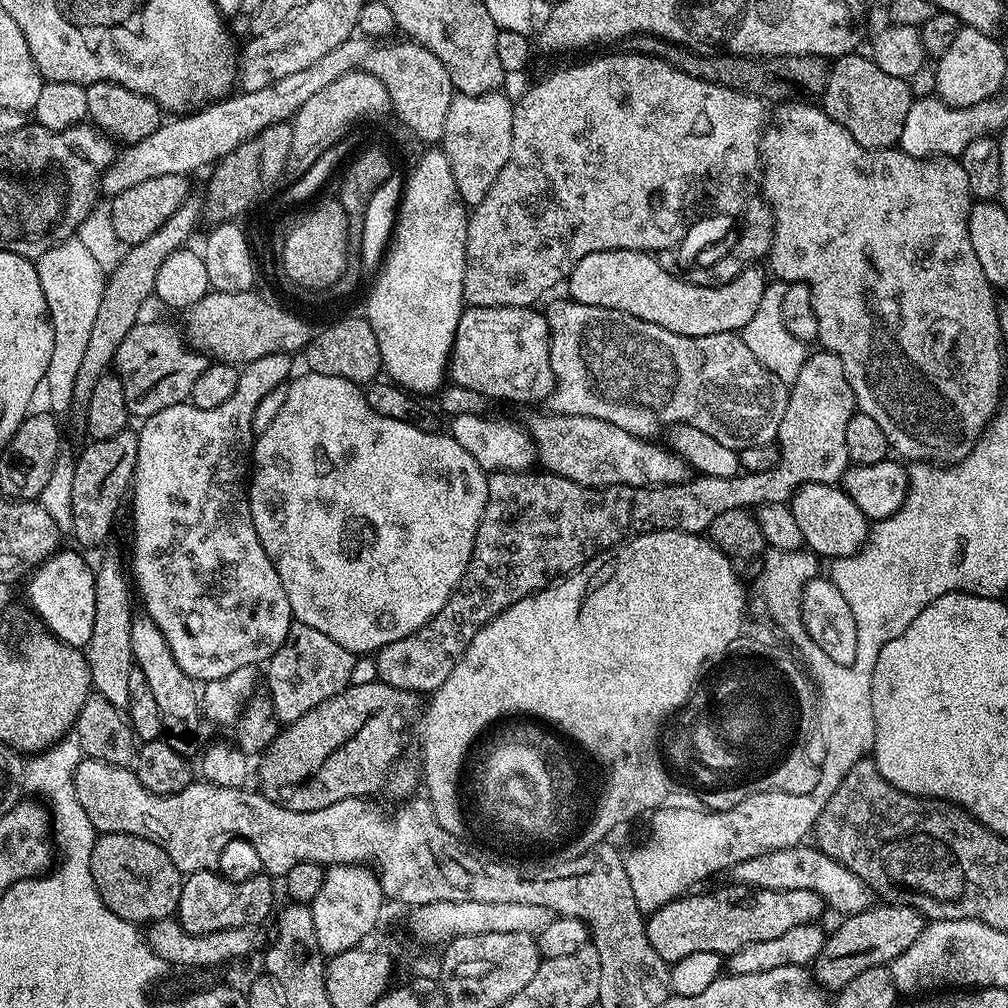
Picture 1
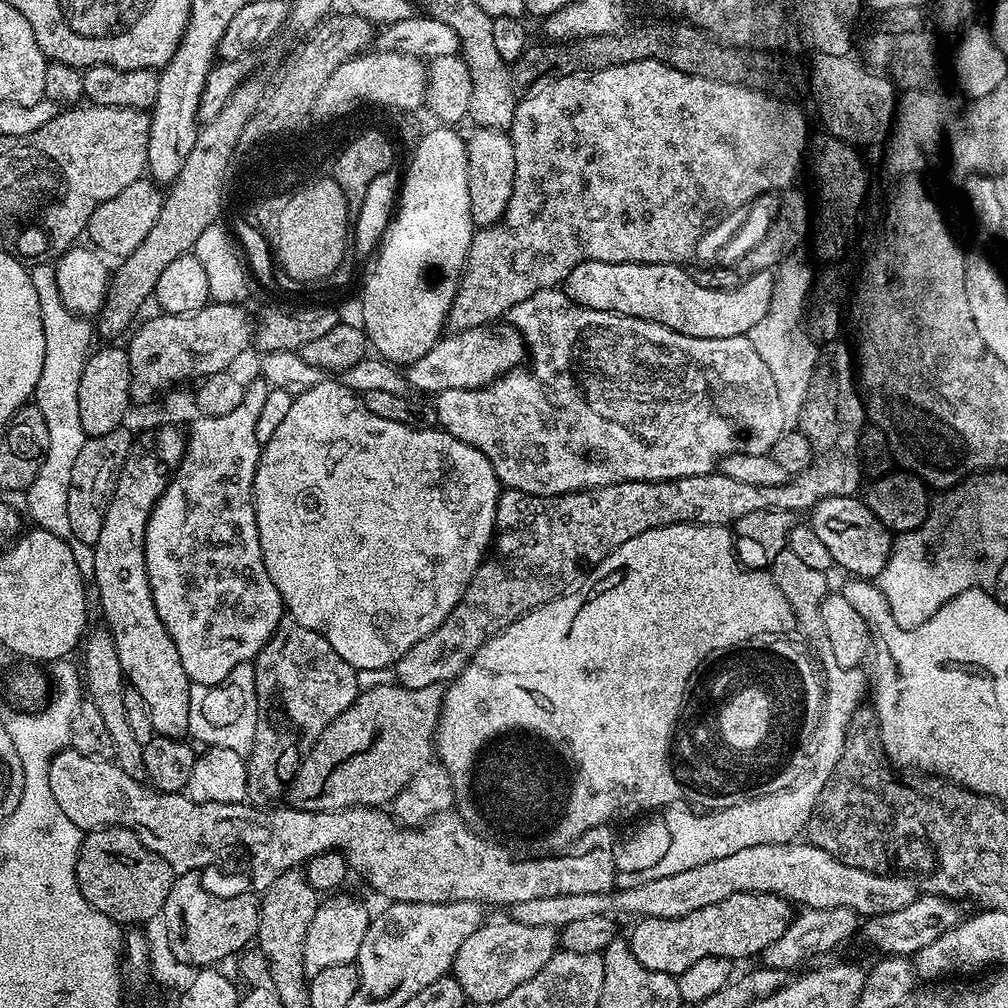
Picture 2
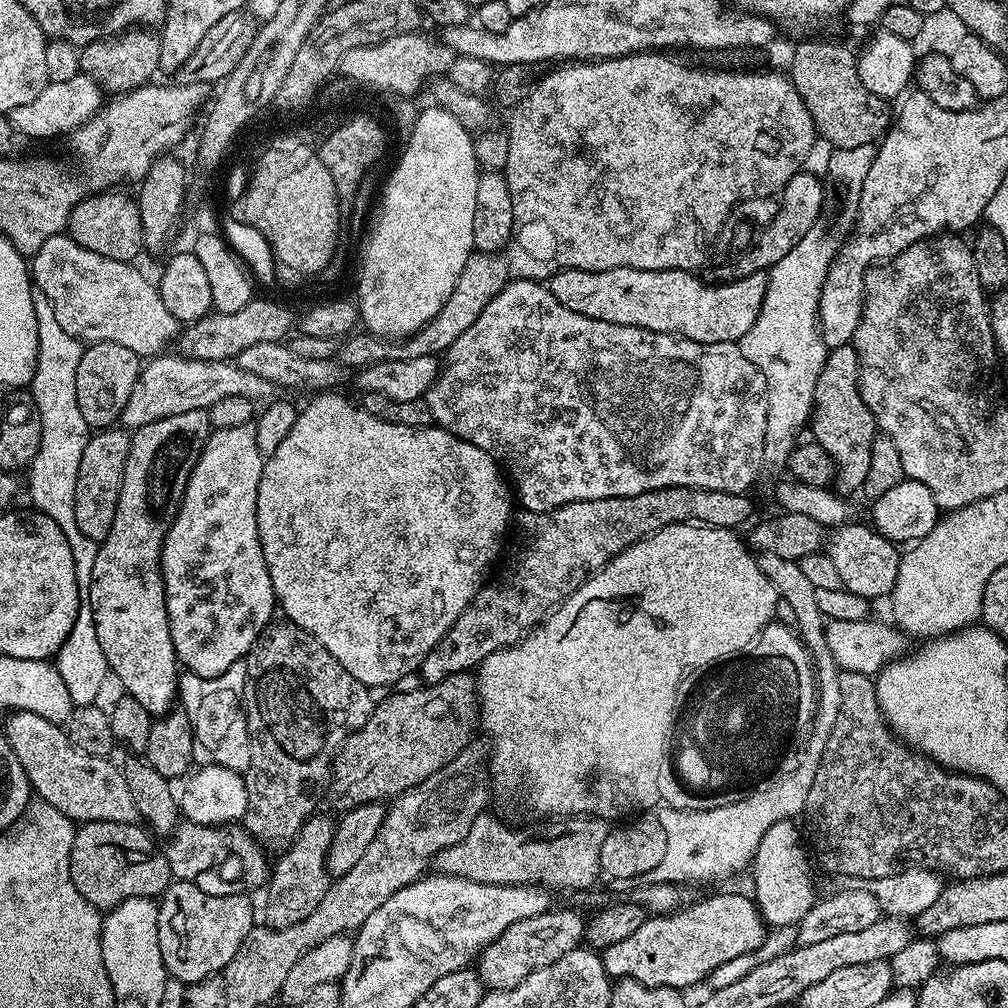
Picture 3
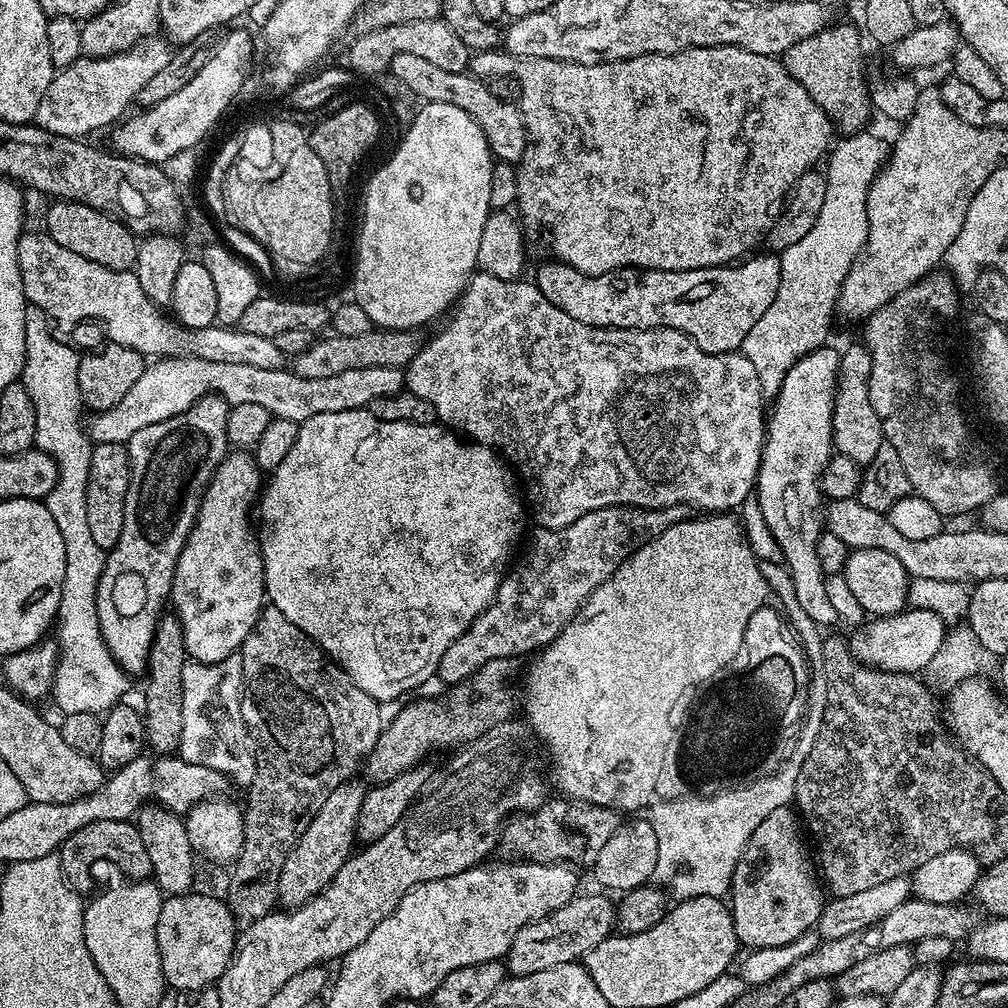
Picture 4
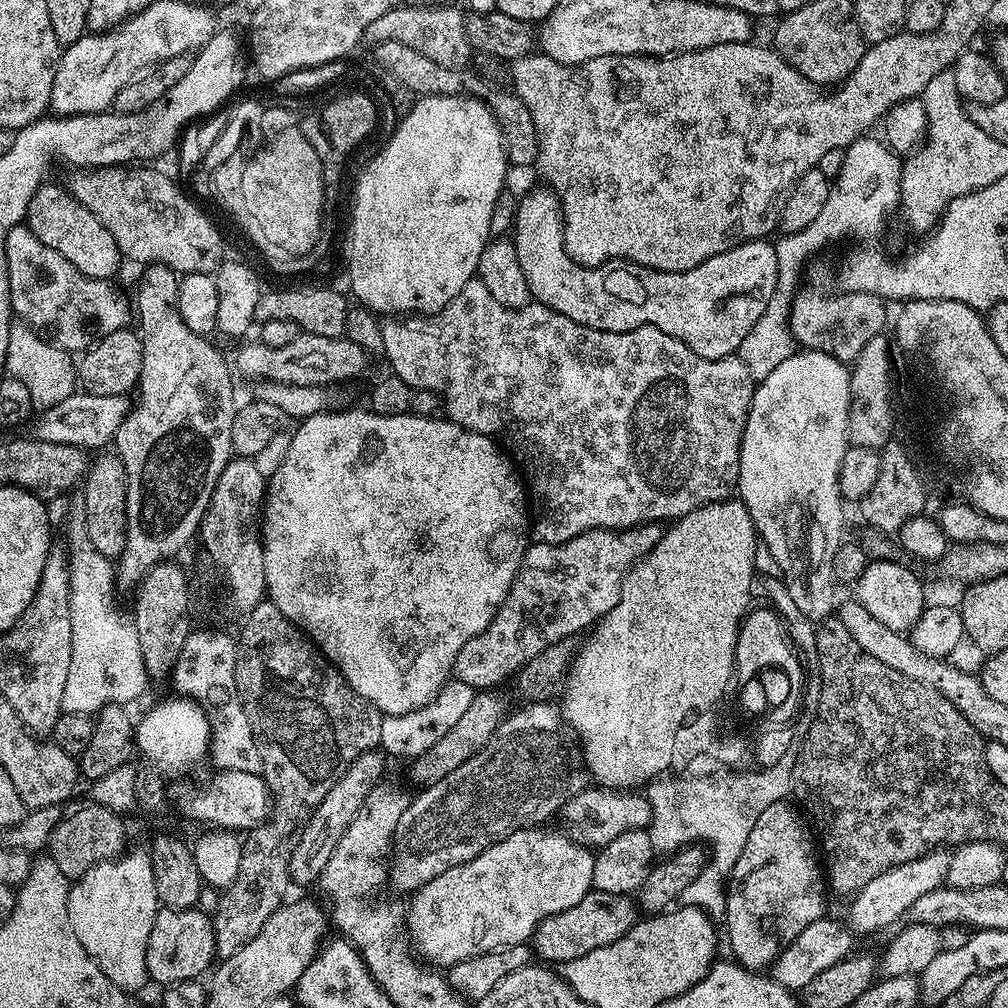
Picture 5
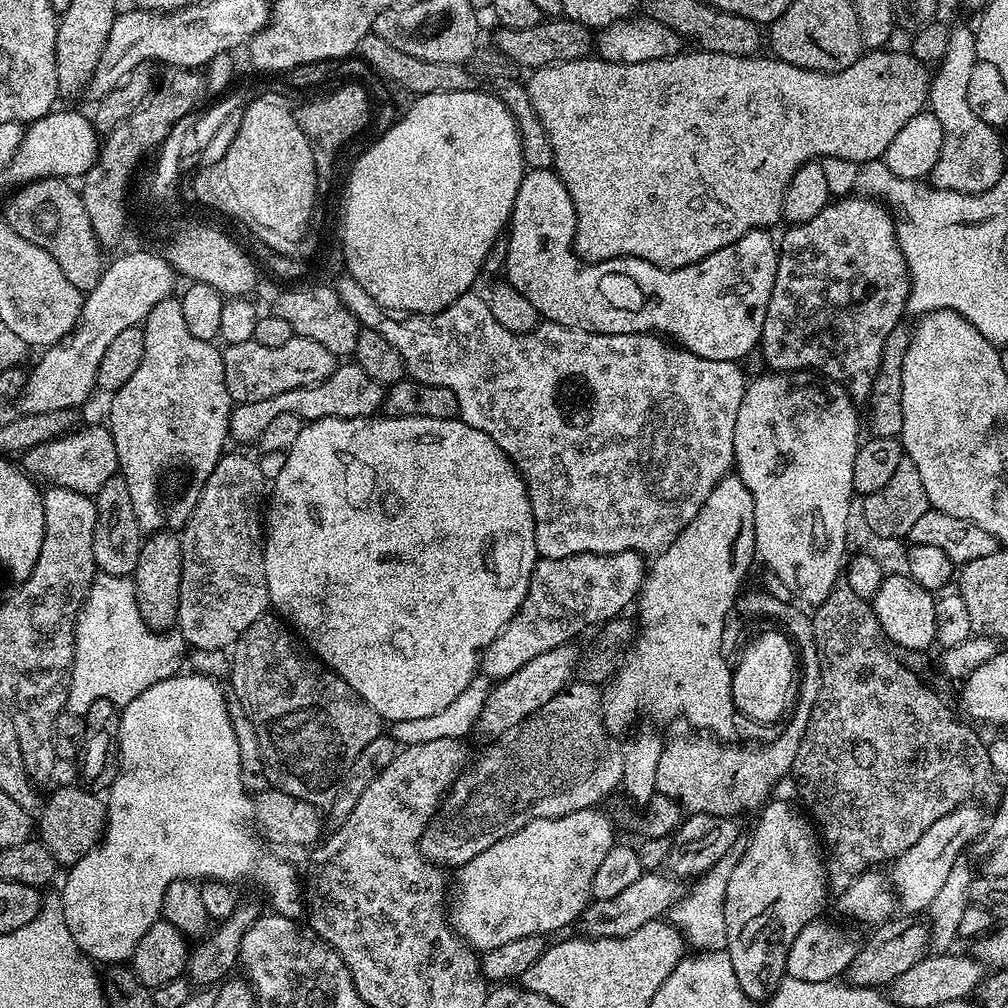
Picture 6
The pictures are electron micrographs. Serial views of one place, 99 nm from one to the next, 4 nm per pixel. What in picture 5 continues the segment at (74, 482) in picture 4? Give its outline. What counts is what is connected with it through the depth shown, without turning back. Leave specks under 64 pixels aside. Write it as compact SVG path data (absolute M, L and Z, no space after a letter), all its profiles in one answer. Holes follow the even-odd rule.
M16 322L7 329L6 362L2 366L7 375L18 378L30 393L33 409L43 410L58 406L62 398L72 395L78 388L78 368L67 356L63 347L55 343L47 344L37 329L23 323ZM83 511L69 514L68 536L72 539L68 562L72 653L66 690L62 690L62 709L95 714L108 704L131 705L131 700L138 699L144 687L150 684L150 677L138 646L136 627L116 605L116 569L113 561L98 554L89 542Z

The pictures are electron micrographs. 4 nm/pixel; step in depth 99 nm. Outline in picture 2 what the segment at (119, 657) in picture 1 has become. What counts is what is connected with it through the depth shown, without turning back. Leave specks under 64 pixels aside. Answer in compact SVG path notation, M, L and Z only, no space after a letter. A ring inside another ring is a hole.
M100 626L97 632L89 631L87 633L82 652L83 648L82 679L86 685L86 696L94 706L98 706L102 719L106 722L106 730L110 730L110 738L114 741L114 762L122 770L126 770L126 774L130 774L130 778L141 782L147 781L144 744L138 742L138 738L134 738L126 719L126 702L124 701L126 681L122 662L118 660L118 646L114 646L114 638L109 634L107 627Z

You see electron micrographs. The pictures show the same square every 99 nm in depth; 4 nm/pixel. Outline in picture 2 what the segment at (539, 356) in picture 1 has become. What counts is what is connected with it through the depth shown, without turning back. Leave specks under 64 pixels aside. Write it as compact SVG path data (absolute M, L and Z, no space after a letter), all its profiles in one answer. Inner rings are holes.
M496 322L483 328L441 335L436 345L422 358L407 365L406 379L409 389L420 394L435 394L446 390L474 390L484 388L501 376L517 371L525 360L526 349L522 333L507 322Z

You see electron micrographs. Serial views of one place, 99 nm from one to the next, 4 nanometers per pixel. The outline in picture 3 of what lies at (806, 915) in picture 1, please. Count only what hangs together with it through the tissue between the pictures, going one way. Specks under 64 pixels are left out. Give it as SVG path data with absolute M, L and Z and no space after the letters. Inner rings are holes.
M724 892L721 896L708 896L705 900L697 899L695 902L683 907L670 916L649 915L622 942L603 949L604 968L612 978L627 978L642 982L648 988L678 988L689 990L695 984L703 985L708 975L722 962L730 962L730 958L738 958L741 954L759 953L764 944L764 931L766 925L756 908L755 899L739 896L736 892Z

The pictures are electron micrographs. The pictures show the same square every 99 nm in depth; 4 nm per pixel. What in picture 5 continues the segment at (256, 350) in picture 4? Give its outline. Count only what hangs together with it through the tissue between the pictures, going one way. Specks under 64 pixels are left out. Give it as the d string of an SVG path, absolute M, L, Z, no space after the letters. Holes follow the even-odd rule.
M21 222L14 225L10 234L6 234L6 242L2 247L6 252L6 270L8 271L7 299L12 304L13 313L23 323L37 330L49 328L57 336L55 339L64 346L68 346L68 343L83 330L84 324L93 324L94 327L100 328L101 333L129 327L130 304L116 293L115 283L82 274L76 266L66 262L66 258L58 254L58 250L50 250L50 246L38 242L38 238L34 238L27 223Z

